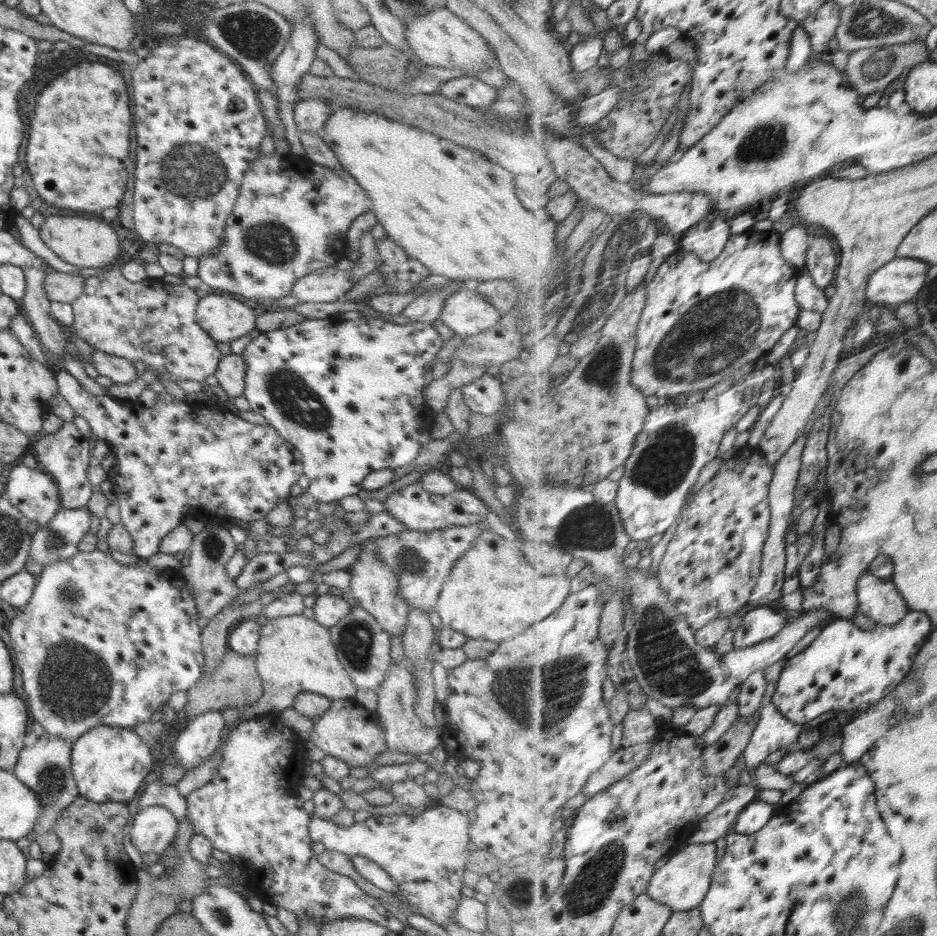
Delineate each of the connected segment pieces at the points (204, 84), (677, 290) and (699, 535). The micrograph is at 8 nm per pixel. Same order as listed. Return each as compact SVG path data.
M186 35L164 38L131 74L138 146L132 200L135 231L145 242L166 242L198 259L217 250L223 241L226 217L233 211L245 172L260 155L266 120L256 100L256 86L216 47Z
M774 228L769 231L748 231L744 234L732 235L722 254L712 262L703 261L699 254L686 253L680 248L674 253L660 268L653 281L649 284L649 303L646 305L645 314L642 315L640 328L638 329L638 350L636 350L636 359L634 359L634 385L642 389L648 397L656 396L665 403L670 402L672 398L679 394L691 392L709 392L710 389L716 388L724 380L728 380L742 368L752 364L754 360L760 360L768 356L772 349L788 330L792 330L798 324L800 312L803 306L797 299L797 284L801 278L801 267L792 264L784 255L782 248L783 233L776 231Z
M746 445L724 458L714 478L687 504L658 572L663 589L669 594L679 613L687 618L695 632L721 618L736 615L746 606L761 579L765 544L770 536L773 509L769 498L775 469L770 466L758 446Z

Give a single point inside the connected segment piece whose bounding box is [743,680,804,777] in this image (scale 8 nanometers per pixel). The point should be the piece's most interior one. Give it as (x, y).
(775, 732)

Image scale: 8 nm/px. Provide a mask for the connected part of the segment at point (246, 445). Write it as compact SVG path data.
M66 370L56 371L55 377L58 393L76 415L88 422L95 436L106 440L115 459L120 460L116 461L109 478L114 484L122 526L132 536L133 552L139 558L154 556L159 551L160 541L187 517L206 520L210 516L230 516L237 521L266 518L277 504L290 499L290 489L303 474L301 452L269 425L250 424L234 413L208 410L208 406L196 412L184 400L176 400L166 392L156 395L151 407L141 405L132 411L106 394L86 393Z

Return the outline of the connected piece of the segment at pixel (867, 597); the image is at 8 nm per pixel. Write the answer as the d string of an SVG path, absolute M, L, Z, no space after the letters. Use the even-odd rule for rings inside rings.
M867 571L859 582L860 610L885 625L895 625L912 611L894 579L883 579Z

